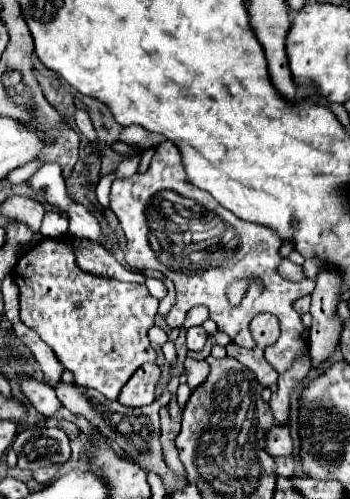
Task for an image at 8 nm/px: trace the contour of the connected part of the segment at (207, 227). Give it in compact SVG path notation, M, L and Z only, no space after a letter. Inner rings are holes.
M166 140L158 146L148 172L114 180L110 210L118 216L128 240L128 254L124 256L128 266L136 270L160 270L176 286L176 304L166 316L168 326L180 328L186 312L192 306L204 304L210 308L210 318L218 324L218 330L228 334L236 346L252 350L254 340L248 324L258 312L270 312L280 320L282 334L276 344L264 350L266 362L278 374L284 374L298 358L308 354L308 328L292 308L292 302L310 294L314 290L314 280L284 280L278 274L278 264L284 260L278 232L262 224L242 222L222 208L208 192L190 184L186 180L182 154L174 142ZM186 252L190 252L190 258L186 258ZM186 262L190 262L190 266ZM238 280L246 280L248 290L242 302L234 306L228 302L226 290Z

